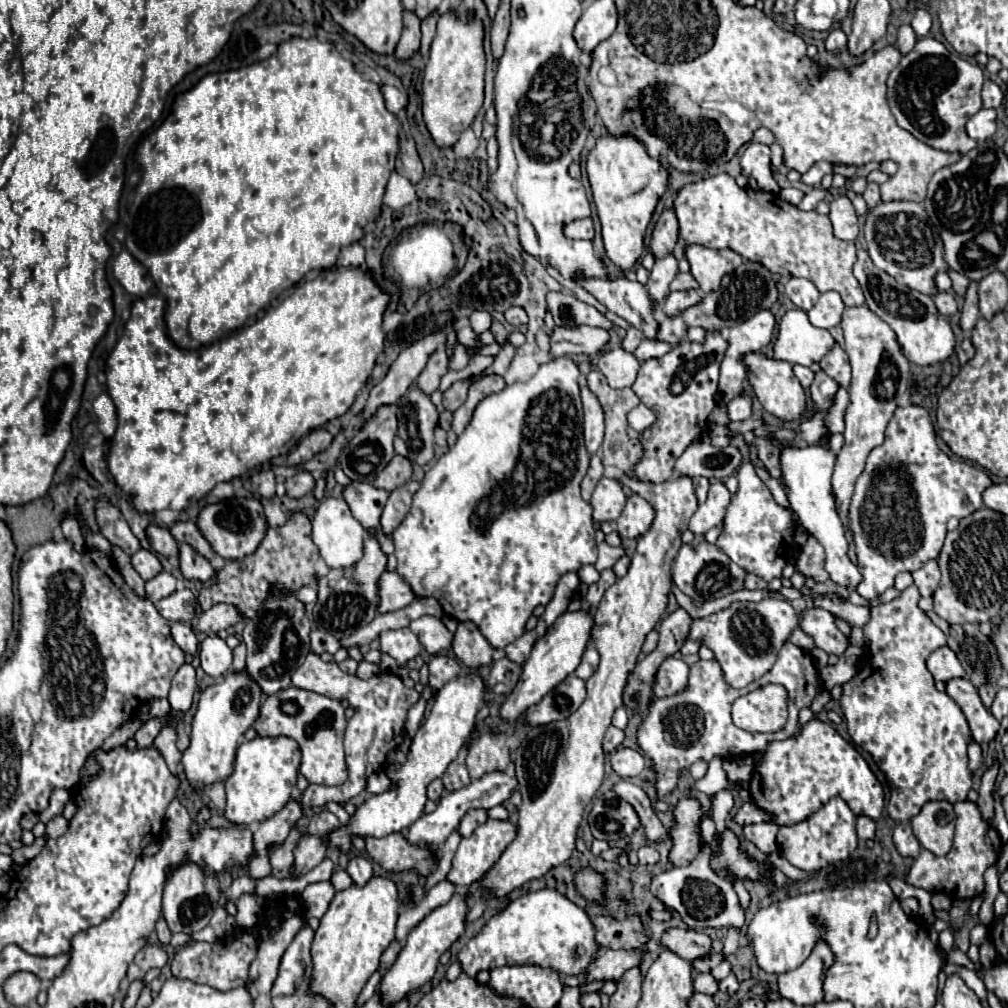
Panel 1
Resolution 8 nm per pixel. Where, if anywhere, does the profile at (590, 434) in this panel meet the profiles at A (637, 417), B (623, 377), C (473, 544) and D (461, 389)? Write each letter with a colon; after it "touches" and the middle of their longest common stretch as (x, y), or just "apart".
A: apart
B: apart
C: touches (582, 419)
D: apart

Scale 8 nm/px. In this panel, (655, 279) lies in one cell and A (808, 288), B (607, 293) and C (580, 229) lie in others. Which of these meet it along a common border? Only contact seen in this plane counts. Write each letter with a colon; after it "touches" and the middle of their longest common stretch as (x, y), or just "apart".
A: apart
B: touches (649, 297)
C: apart

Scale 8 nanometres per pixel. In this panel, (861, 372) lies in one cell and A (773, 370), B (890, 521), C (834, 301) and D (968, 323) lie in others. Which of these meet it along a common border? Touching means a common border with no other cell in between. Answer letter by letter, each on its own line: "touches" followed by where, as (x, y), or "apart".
A: apart
B: touches (857, 478)
C: touches (842, 314)
D: apart

